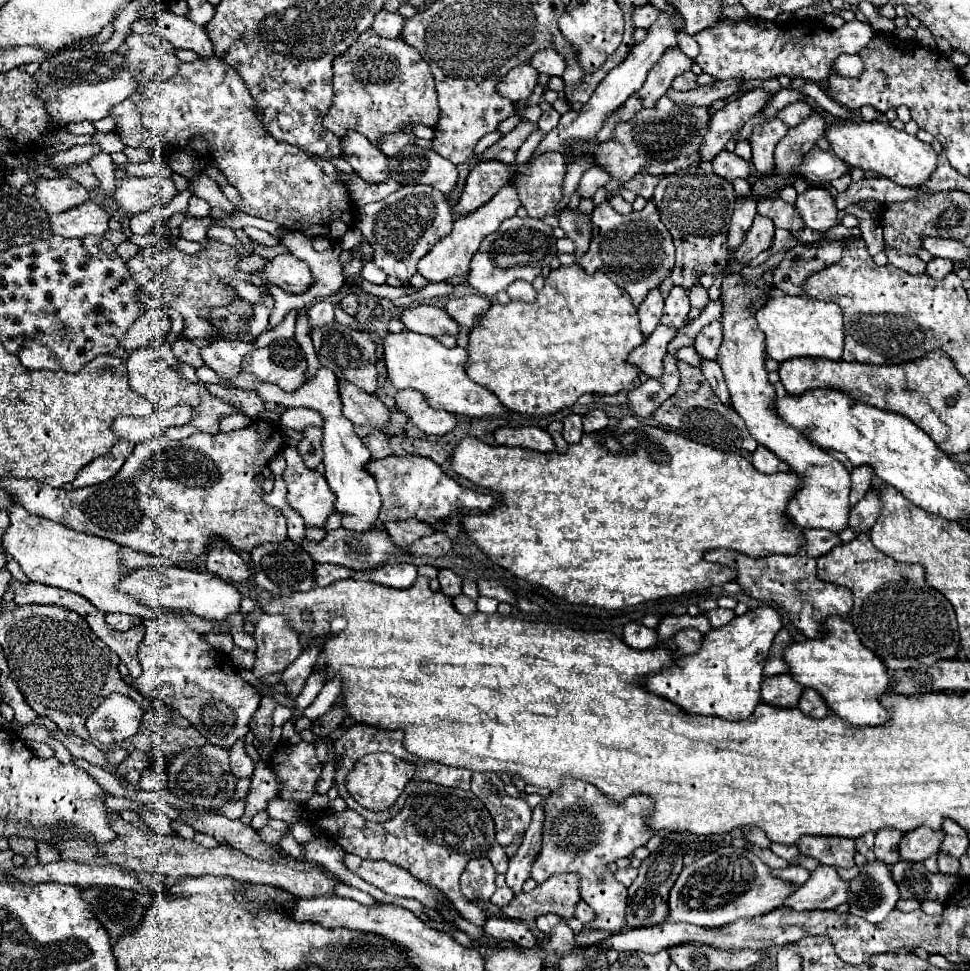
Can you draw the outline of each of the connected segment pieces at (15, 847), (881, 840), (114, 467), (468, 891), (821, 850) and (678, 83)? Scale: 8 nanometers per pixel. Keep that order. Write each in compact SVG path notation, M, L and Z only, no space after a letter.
M18 837L18 839L8 839L10 843L10 849L14 853L36 853L36 839L24 839L24 837Z
M880 829L876 831L876 845L874 845L874 853L878 861L884 861L886 865L894 865L900 861L898 855L898 843L902 839L902 831L898 829Z
M120 439L110 449L108 455L102 455L96 461L92 461L90 465L86 465L78 473L78 477L74 479L72 485L78 489L78 487L90 487L90 485L98 485L98 483L108 481L110 477L114 477L120 471L120 467L124 465L124 461L132 453L132 449L134 449L134 445L130 445L130 441Z
M486 857L472 859L460 877L460 887L464 897L472 903L488 901L496 889L494 879L496 879L496 871L490 859Z
M802 837L798 849L806 857L816 857L822 865L852 867L856 841L846 837Z
M686 71L684 75L680 75L672 81L672 87L678 91L690 91L690 89L698 89L700 85L698 85L698 77L692 71Z

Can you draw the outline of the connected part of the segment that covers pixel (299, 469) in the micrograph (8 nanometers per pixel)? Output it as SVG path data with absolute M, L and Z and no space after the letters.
M290 445L286 447L286 471L282 479L288 487L288 503L302 515L306 527L324 529L326 519L334 513L334 493L324 475L306 469L300 453Z

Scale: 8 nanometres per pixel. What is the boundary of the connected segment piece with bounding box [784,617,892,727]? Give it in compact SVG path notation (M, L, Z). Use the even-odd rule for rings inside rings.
M830 617L826 621L826 637L792 643L784 655L794 679L804 687L816 689L832 713L842 717L846 723L874 727L890 721L890 713L880 703L880 697L890 691L892 677L886 665L882 665L882 659L862 645L848 621Z

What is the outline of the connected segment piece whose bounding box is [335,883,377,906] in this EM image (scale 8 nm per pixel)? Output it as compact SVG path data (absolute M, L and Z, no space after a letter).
M344 883L336 885L335 891L338 896L351 898L366 906L373 906L377 902L371 895Z

